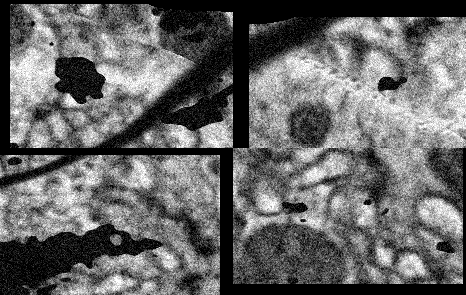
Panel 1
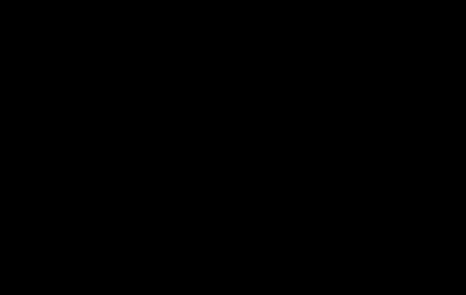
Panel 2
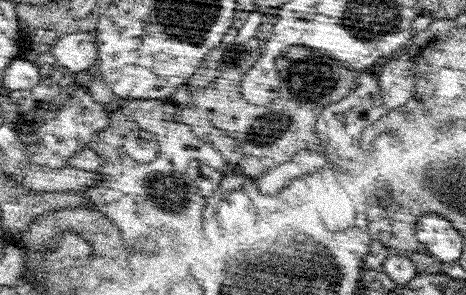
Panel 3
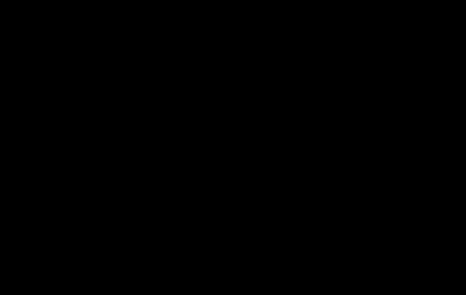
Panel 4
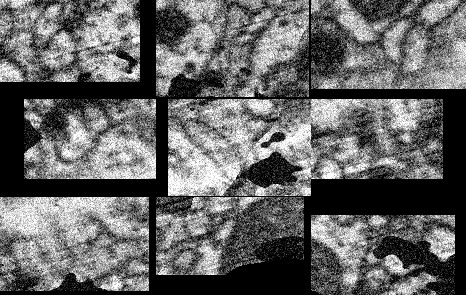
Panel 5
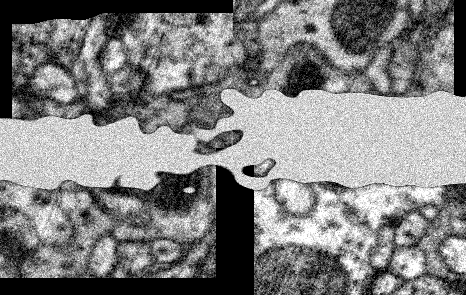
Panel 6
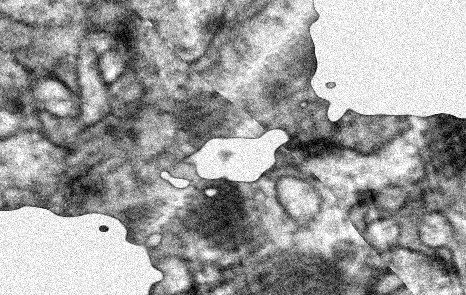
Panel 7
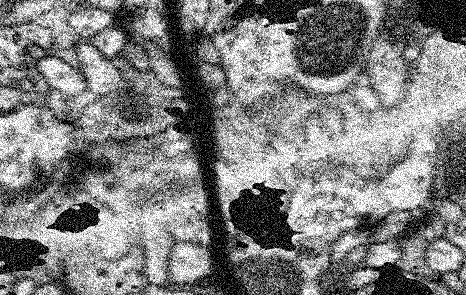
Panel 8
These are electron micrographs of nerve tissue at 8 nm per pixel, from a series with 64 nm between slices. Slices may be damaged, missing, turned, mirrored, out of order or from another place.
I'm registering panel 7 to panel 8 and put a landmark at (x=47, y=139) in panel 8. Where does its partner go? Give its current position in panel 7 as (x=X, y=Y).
(x=44, y=164)

